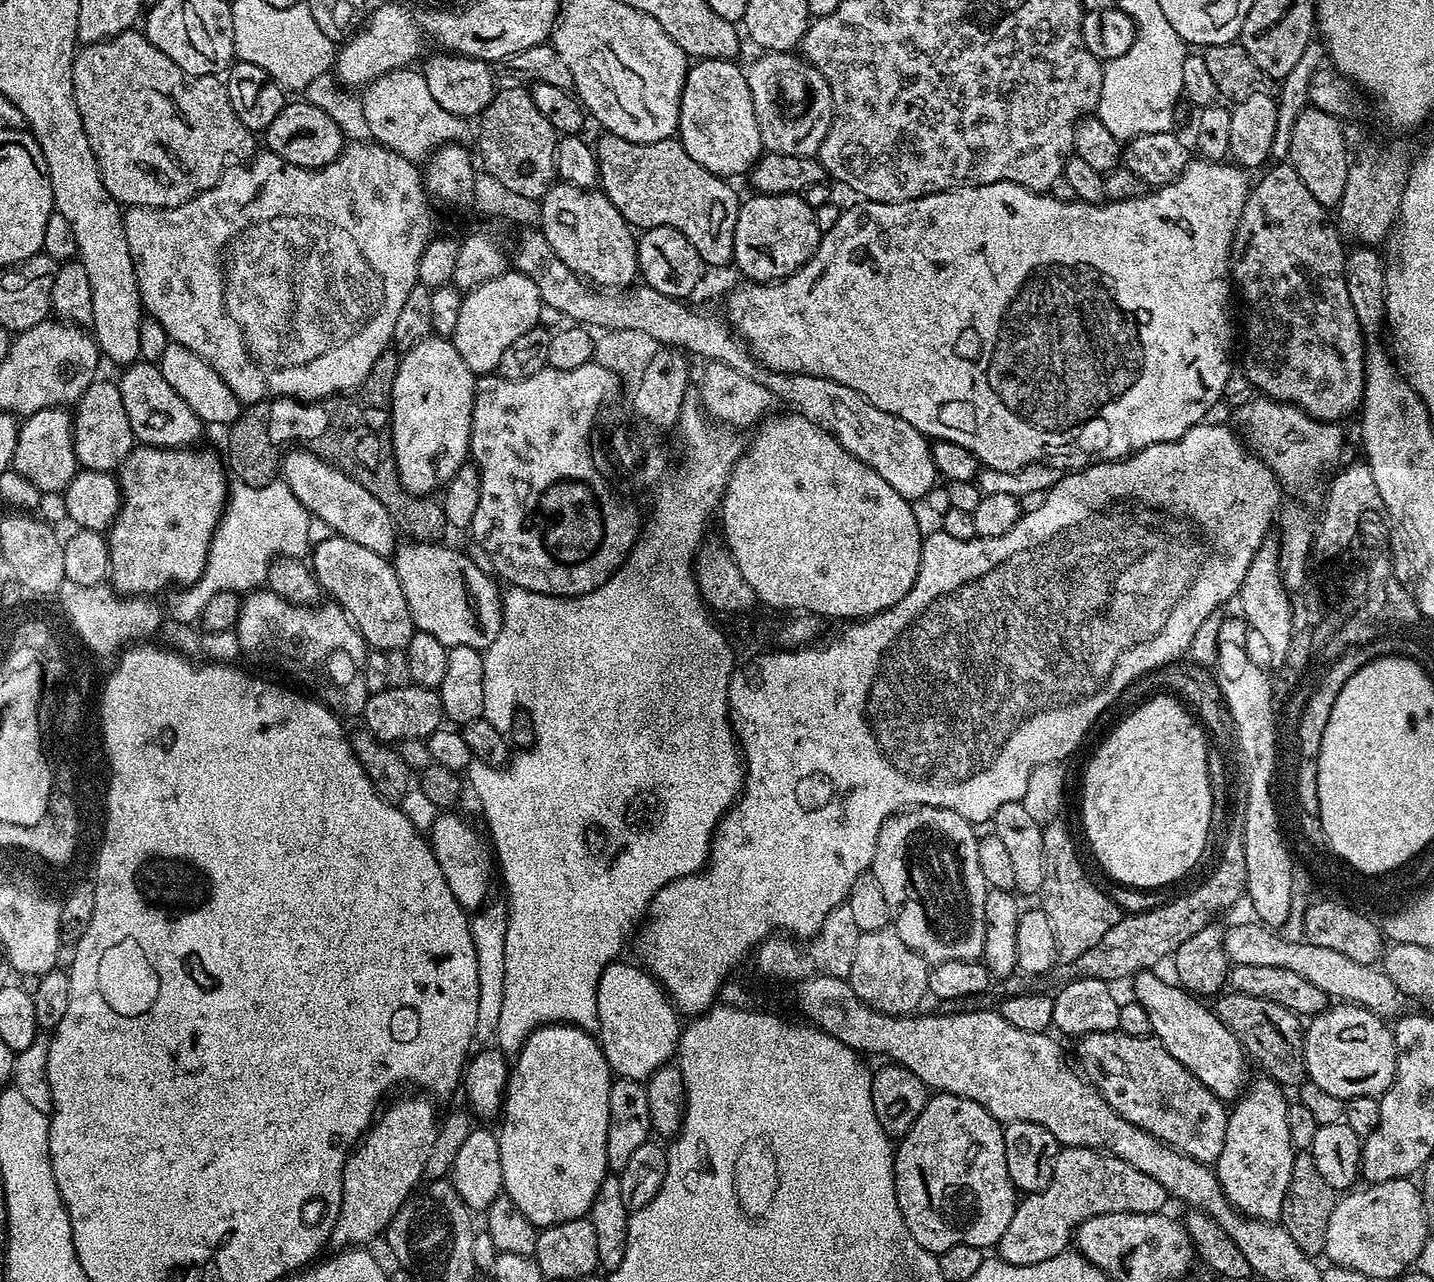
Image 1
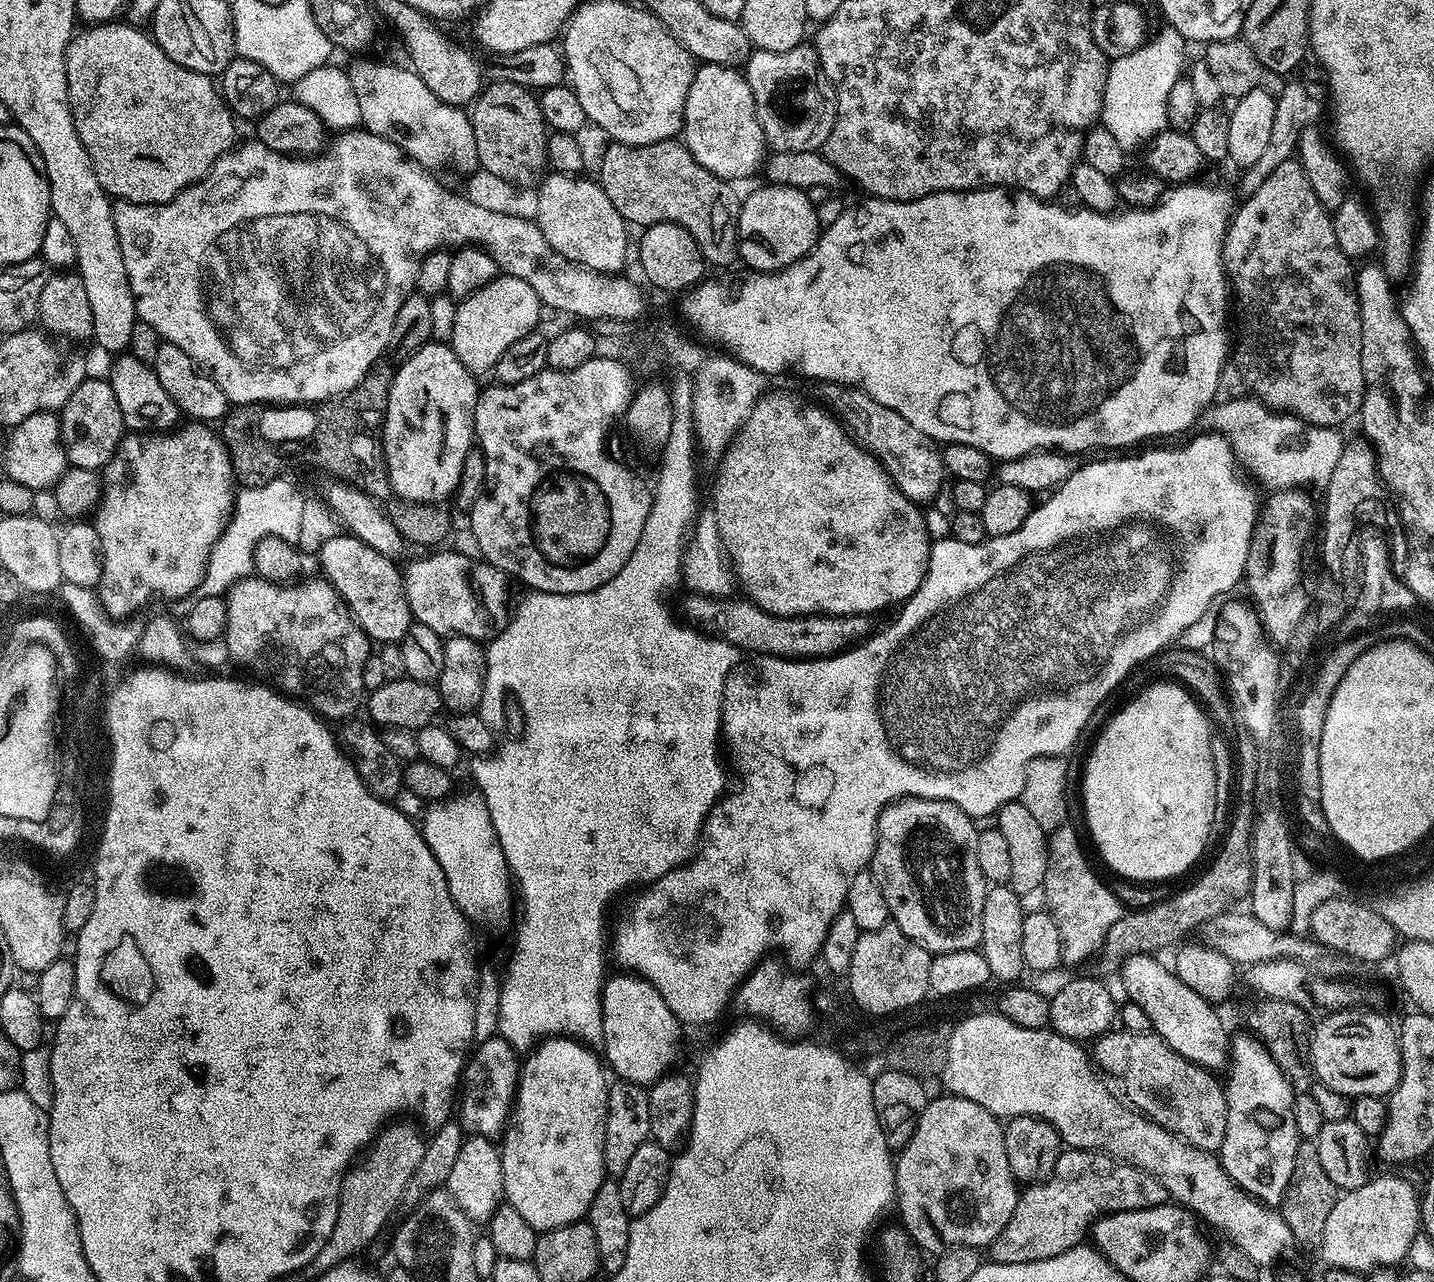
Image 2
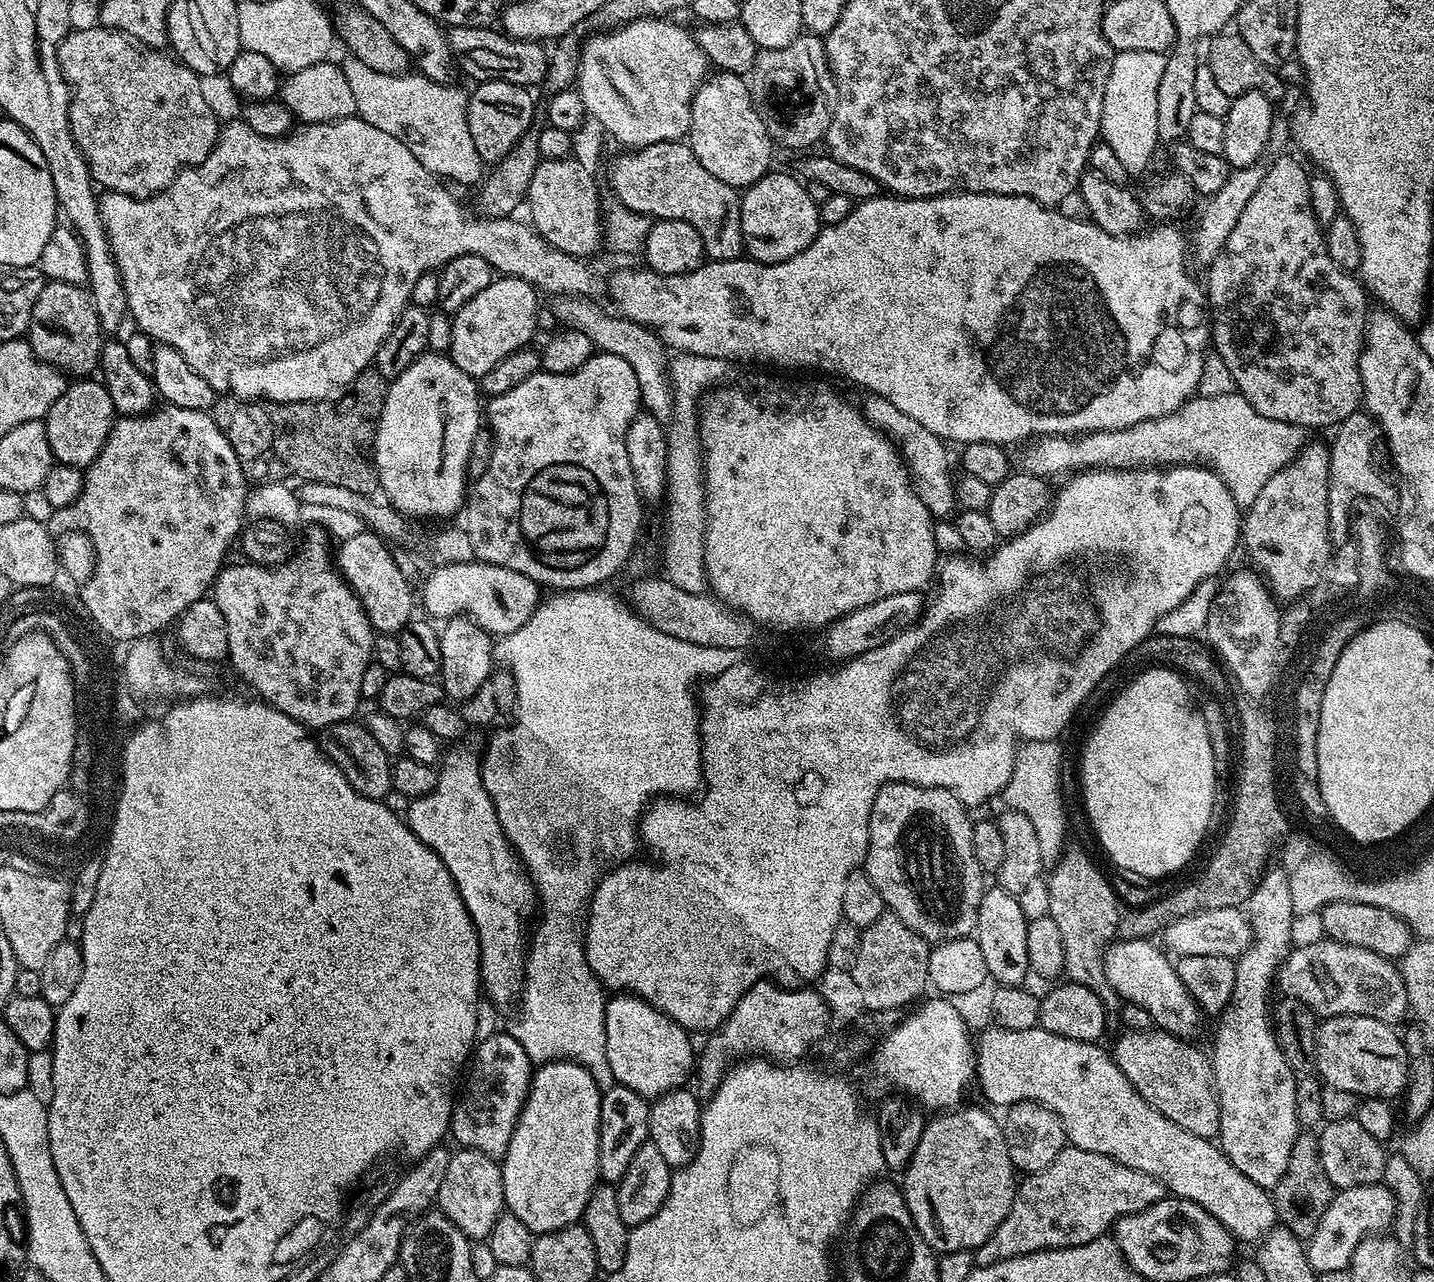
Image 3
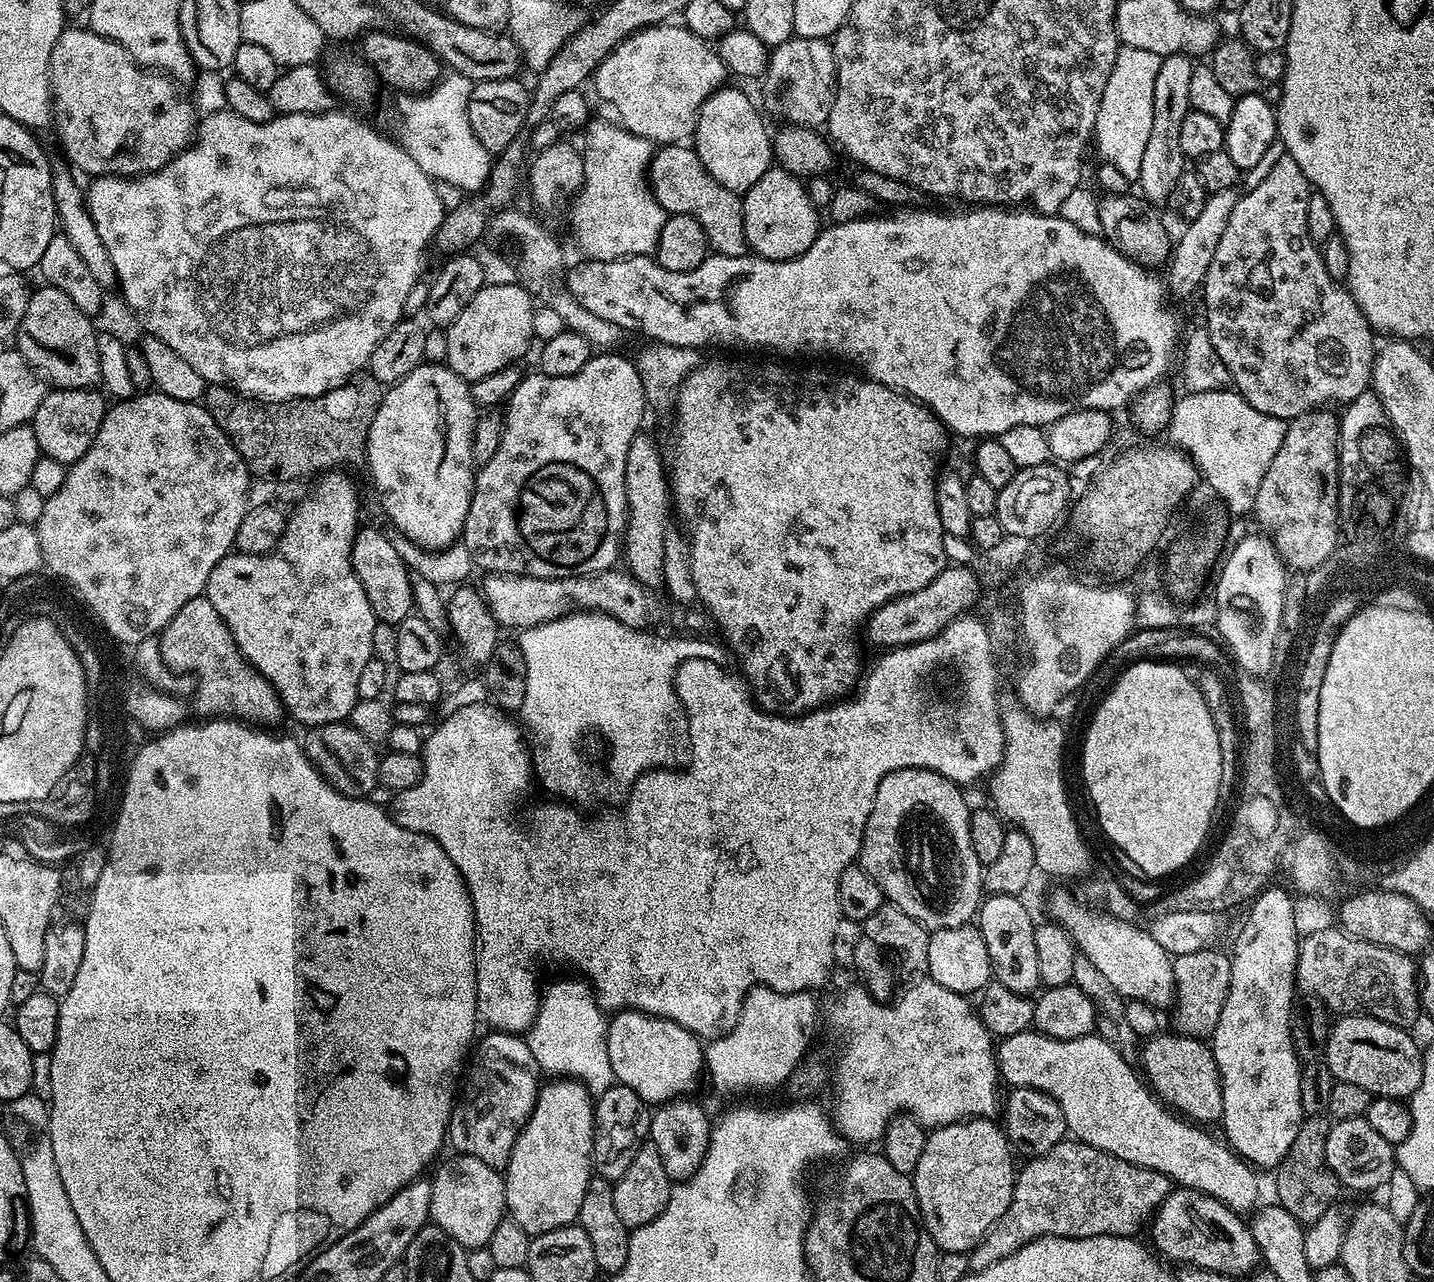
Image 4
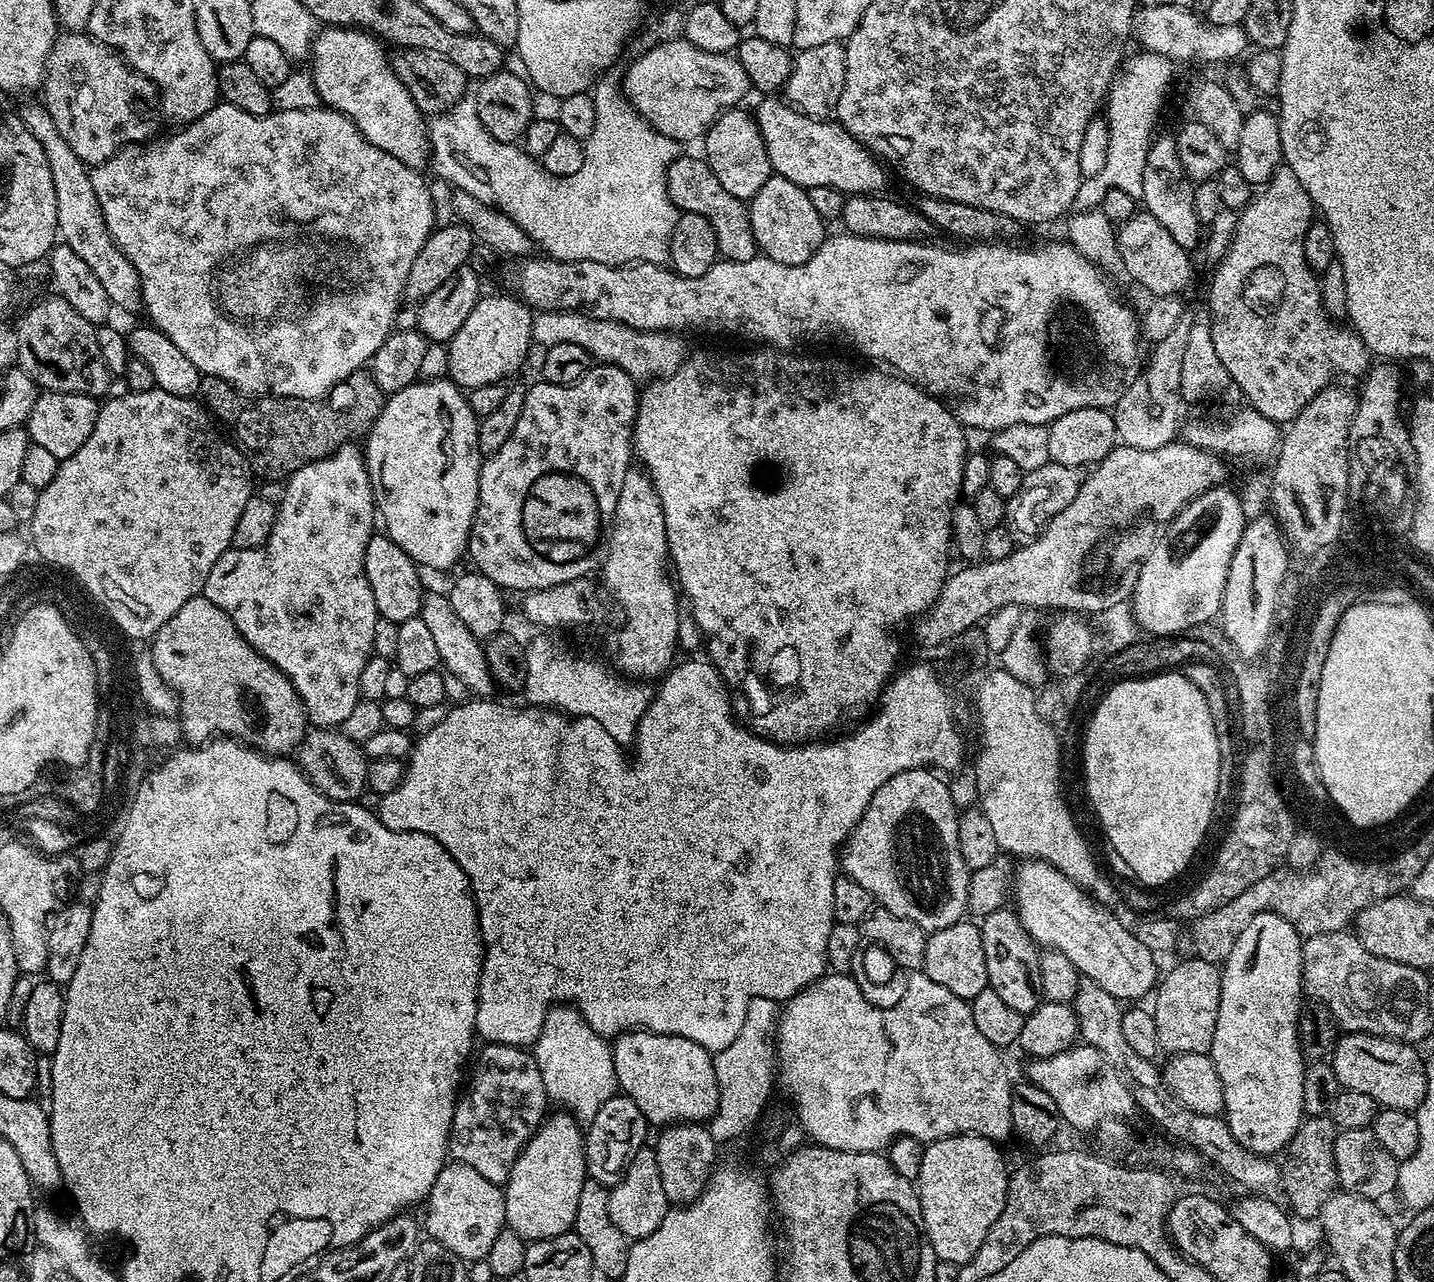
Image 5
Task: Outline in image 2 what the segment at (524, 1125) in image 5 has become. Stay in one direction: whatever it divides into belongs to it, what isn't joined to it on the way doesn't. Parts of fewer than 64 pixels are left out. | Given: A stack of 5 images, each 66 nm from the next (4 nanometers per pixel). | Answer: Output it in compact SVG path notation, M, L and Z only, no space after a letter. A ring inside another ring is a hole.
M499 1035L481 1040L469 1055L462 1073L462 1091L458 1096L458 1123L468 1136L496 1138L508 1127L516 1087L520 1084L522 1060Z

